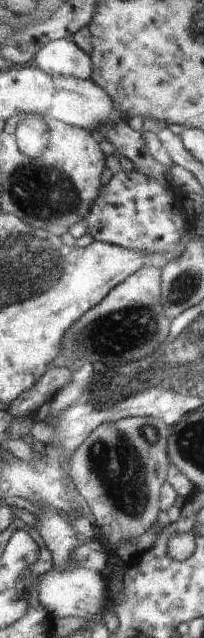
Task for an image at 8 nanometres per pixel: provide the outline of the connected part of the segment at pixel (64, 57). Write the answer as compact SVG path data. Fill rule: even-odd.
M71 39L49 41L34 58L34 65L54 75L91 79L93 63Z

